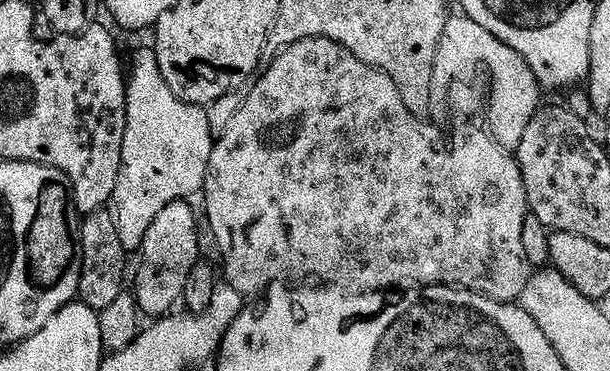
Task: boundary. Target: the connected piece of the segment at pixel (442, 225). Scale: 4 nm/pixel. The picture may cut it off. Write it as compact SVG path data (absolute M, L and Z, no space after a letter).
M305 38L303 42L292 42L285 48L287 50L270 67L265 67L266 75L264 70L261 77L253 83L254 91L231 116L226 131L223 134L221 131L214 144L210 171L206 174L204 218L219 241L222 253L220 262L222 266L226 265L225 281L235 286L243 296L262 296L275 284L302 284L305 283L302 282L305 278L315 278L318 281L315 283L327 287L354 286L350 288L362 292L390 292L393 286L425 288L449 284L476 290L498 302L517 303L532 273L524 248L524 224L528 217L528 207L521 169L515 169L510 161L502 158L502 166L506 166L506 170L490 170L486 178L458 178L458 170L454 170L454 166L458 166L458 151L453 154L444 151L442 138L439 139L438 134L426 129L426 126L418 125L414 111L404 100L398 83L391 80L384 70L362 62L339 42L327 38Z

